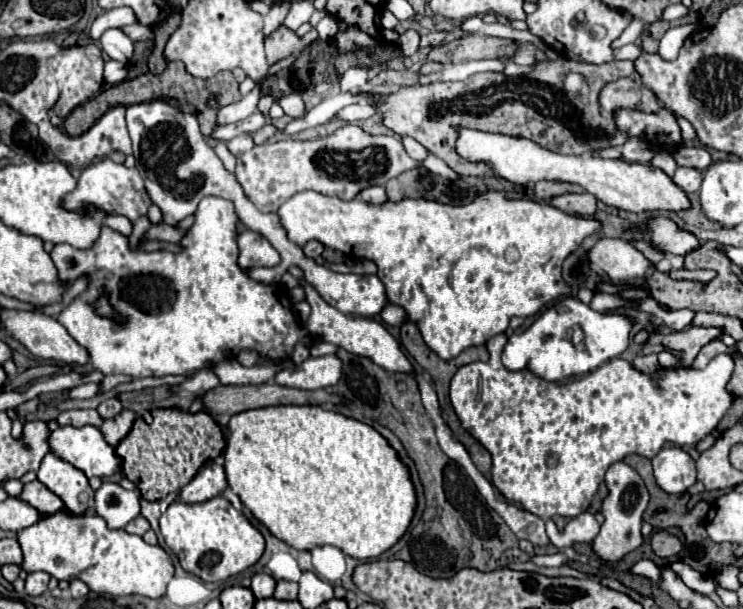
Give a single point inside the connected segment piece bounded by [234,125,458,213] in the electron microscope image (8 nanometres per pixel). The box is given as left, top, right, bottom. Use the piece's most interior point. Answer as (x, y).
(349, 160)

